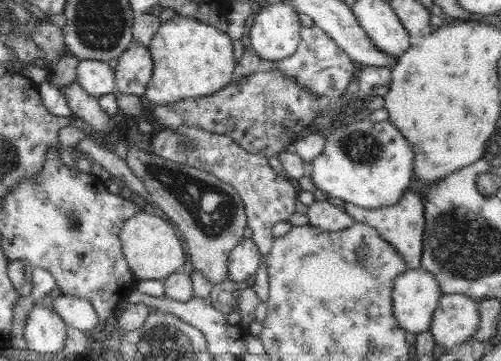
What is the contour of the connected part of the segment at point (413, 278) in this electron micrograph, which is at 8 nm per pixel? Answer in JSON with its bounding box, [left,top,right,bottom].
[391,268,442,334]

